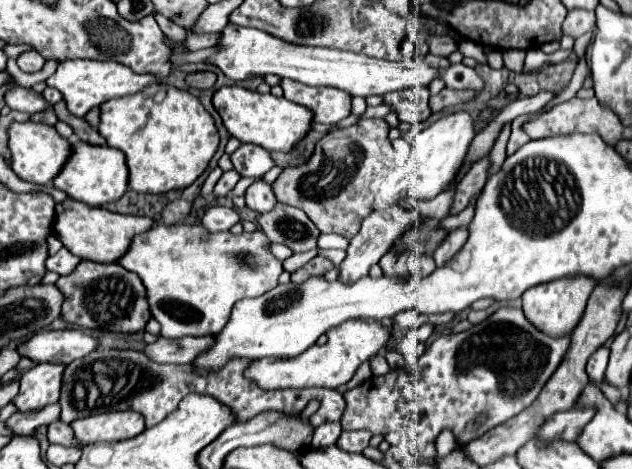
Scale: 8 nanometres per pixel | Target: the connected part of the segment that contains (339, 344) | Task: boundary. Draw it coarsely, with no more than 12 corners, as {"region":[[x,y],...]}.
{"region":[[349,320],[331,344],[287,360],[253,360],[263,390],[331,388],[389,340],[389,328]]}

